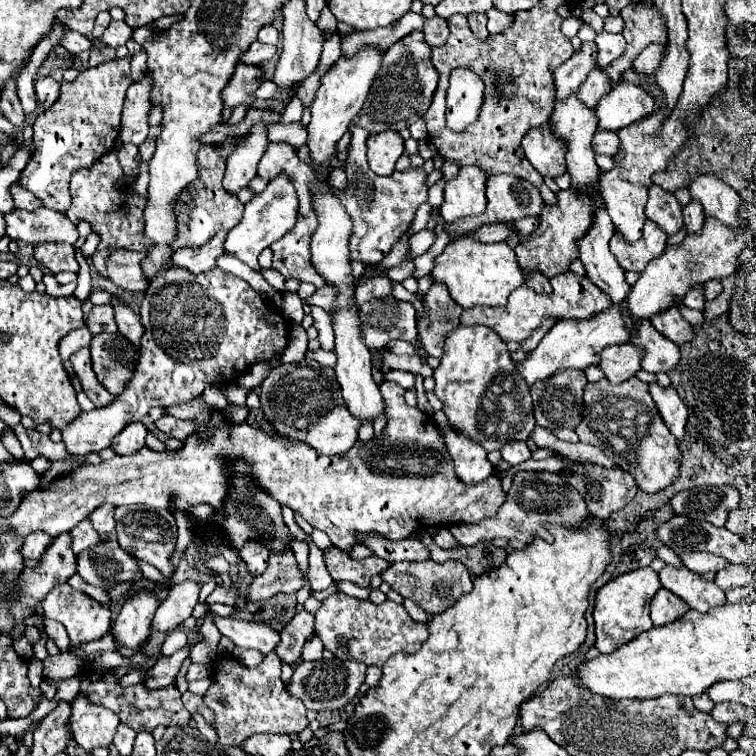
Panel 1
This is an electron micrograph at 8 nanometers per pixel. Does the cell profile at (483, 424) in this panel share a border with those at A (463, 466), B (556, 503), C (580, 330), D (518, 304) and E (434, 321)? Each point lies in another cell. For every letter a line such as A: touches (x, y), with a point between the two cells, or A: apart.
A: touches (460, 434)
B: apart
C: touches (521, 376)
D: touches (487, 328)
E: touches (445, 340)

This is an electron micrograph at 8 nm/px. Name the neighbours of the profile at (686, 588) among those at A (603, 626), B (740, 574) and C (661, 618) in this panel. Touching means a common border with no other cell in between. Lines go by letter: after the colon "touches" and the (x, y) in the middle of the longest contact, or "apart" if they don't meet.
A: touches (659, 579)
B: touches (719, 586)
C: touches (677, 596)

